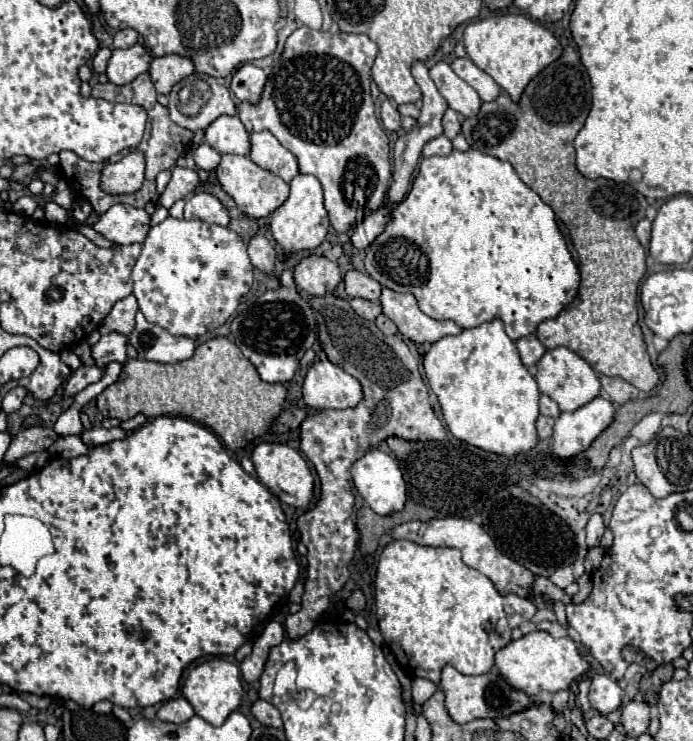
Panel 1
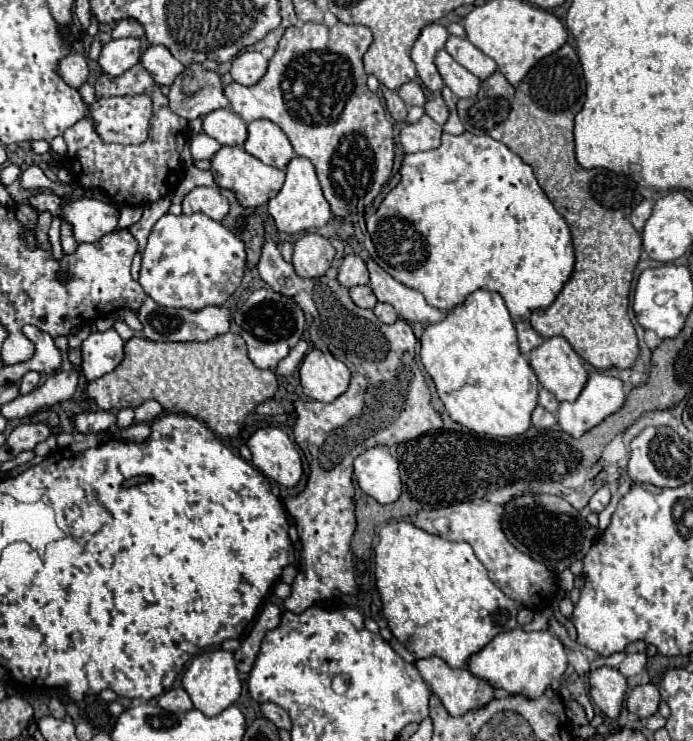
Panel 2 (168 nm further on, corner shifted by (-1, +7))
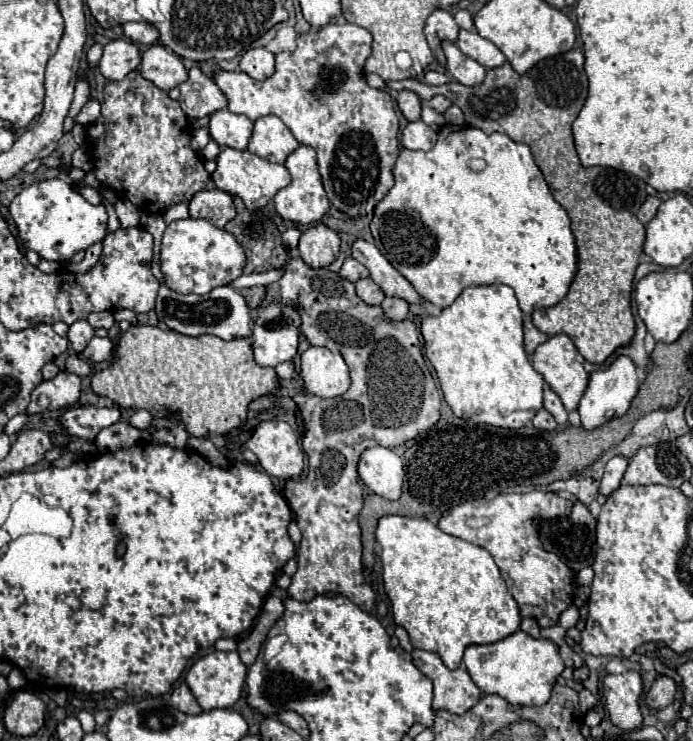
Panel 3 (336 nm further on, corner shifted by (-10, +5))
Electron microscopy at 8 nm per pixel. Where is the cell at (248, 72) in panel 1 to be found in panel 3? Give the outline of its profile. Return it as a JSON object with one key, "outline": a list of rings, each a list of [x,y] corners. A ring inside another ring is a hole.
{"outline":[[[264,47],[248,49],[240,59],[240,69],[252,79],[268,79],[274,73],[274,55]]]}

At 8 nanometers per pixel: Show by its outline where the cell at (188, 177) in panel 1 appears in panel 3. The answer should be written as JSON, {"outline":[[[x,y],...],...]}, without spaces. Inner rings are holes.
{"outline":[[[200,127],[200,129],[196,129],[194,131],[194,135],[192,135],[192,149],[196,151],[196,153],[200,153],[204,147],[206,147],[206,143],[210,141],[210,133],[208,133],[208,129],[206,127]]]}

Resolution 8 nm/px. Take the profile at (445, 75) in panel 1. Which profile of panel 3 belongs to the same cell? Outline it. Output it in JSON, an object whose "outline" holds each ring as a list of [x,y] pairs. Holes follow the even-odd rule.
{"outline":[[[442,41],[442,51],[446,55],[446,69],[452,79],[456,79],[462,85],[478,85],[482,83],[486,69],[464,55],[452,41]]]}

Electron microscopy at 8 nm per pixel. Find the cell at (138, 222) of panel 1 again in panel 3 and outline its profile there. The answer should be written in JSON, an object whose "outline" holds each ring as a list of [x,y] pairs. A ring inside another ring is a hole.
{"outline":[[[62,179],[38,181],[22,189],[10,203],[10,215],[16,223],[22,247],[38,253],[40,259],[46,261],[68,263],[74,253],[84,251],[106,237],[108,215],[104,205],[88,203]]]}

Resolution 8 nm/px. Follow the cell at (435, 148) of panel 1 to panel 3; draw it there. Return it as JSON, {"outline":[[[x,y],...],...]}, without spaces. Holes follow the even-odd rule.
{"outline":[[[412,121],[402,131],[402,147],[404,149],[416,149],[416,151],[428,151],[434,147],[438,135],[434,129],[430,129],[424,121]]]}

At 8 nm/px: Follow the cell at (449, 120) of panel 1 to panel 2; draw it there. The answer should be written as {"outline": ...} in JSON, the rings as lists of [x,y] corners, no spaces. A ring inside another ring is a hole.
{"outline":[[[433,97],[425,103],[425,113],[439,125],[445,125],[449,119],[449,107],[445,105],[443,97]]]}

